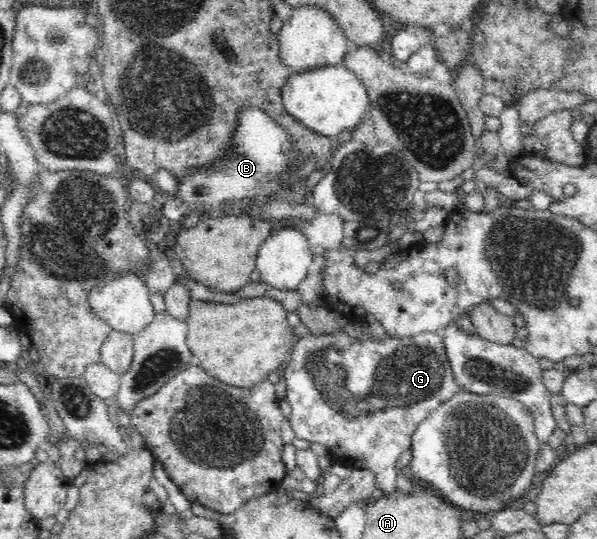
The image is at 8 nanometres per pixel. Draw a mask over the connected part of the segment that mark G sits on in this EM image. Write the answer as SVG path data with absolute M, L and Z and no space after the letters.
M339 330L330 334L315 335L311 334L303 338L298 338L289 354L289 359L283 366L283 378L286 383L286 398L291 406L290 425L295 433L295 437L306 439L310 443L321 443L328 449L329 456L336 463L359 469L370 469L376 475L377 488L386 495L391 495L397 491L397 463L399 457L410 449L412 444L412 435L418 426L418 423L428 416L429 412L436 411L445 401L460 392L459 384L455 381L450 361L448 360L444 348L444 332L437 330L434 332L418 333L409 337L397 337L387 335L380 341L371 338L366 334L362 340Z

